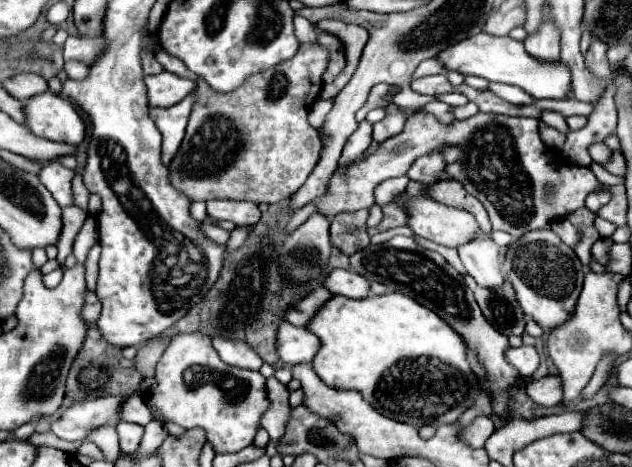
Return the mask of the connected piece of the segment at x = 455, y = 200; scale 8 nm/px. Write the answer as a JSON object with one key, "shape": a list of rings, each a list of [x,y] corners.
{"shape":[[[444,179],[444,181],[436,183],[436,185],[432,185],[430,189],[424,189],[420,183],[418,183],[418,185],[416,185],[416,183],[410,183],[408,189],[406,189],[408,195],[418,195],[418,193],[422,193],[422,191],[426,191],[426,195],[430,195],[430,197],[432,197],[434,201],[438,201],[438,203],[444,203],[444,205],[456,207],[456,209],[470,211],[470,213],[476,217],[480,229],[486,233],[486,223],[488,223],[488,219],[486,219],[486,209],[482,207],[482,203],[480,203],[476,197],[468,195],[466,189],[464,189],[458,181],[454,181],[454,179]]]}

